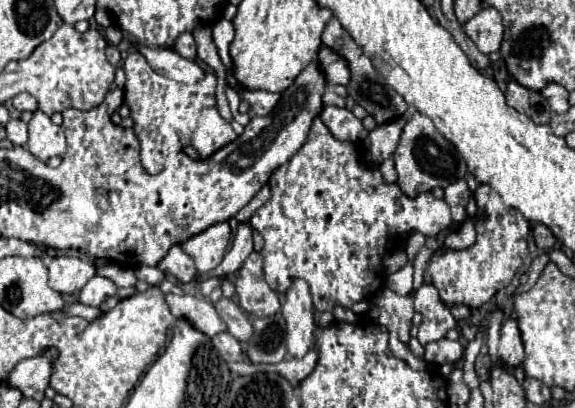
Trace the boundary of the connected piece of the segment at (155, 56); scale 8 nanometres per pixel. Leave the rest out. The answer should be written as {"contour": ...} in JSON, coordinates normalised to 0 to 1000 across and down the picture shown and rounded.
{"contour":[[[242,110],[242,125],[252,135],[259,159],[266,164],[266,174],[273,174],[308,203],[339,208],[357,189],[357,174],[346,164],[346,154],[315,140],[311,130],[304,130],[297,120],[259,120],[259,115]]]}

